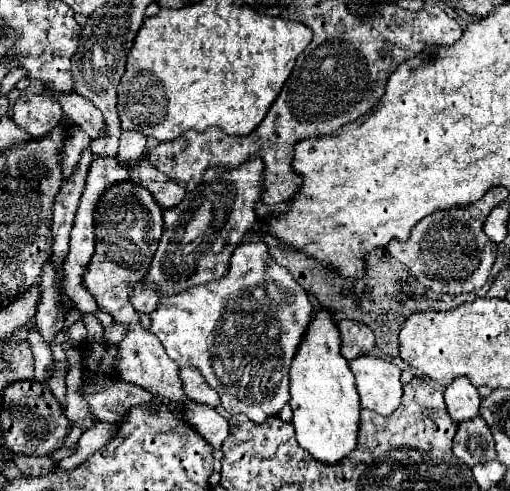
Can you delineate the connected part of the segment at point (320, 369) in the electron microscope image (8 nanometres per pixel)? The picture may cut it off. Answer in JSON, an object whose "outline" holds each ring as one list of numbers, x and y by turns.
{"outline":[[319,308,297,348,293,368,289,370,291,408,295,438,315,458,325,464,335,464,345,458,357,444,359,426,359,396,353,380,349,380,349,366,341,354,341,336,337,322,327,308]]}

